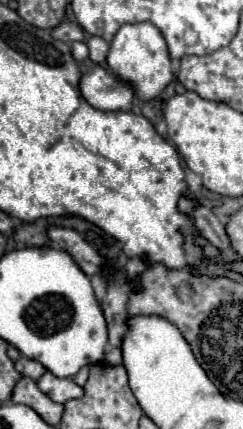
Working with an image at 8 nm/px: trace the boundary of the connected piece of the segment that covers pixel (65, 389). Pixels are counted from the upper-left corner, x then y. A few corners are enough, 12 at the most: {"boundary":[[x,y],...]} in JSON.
{"boundary":[[46,372],[36,384],[58,404],[80,398],[72,378]]}

